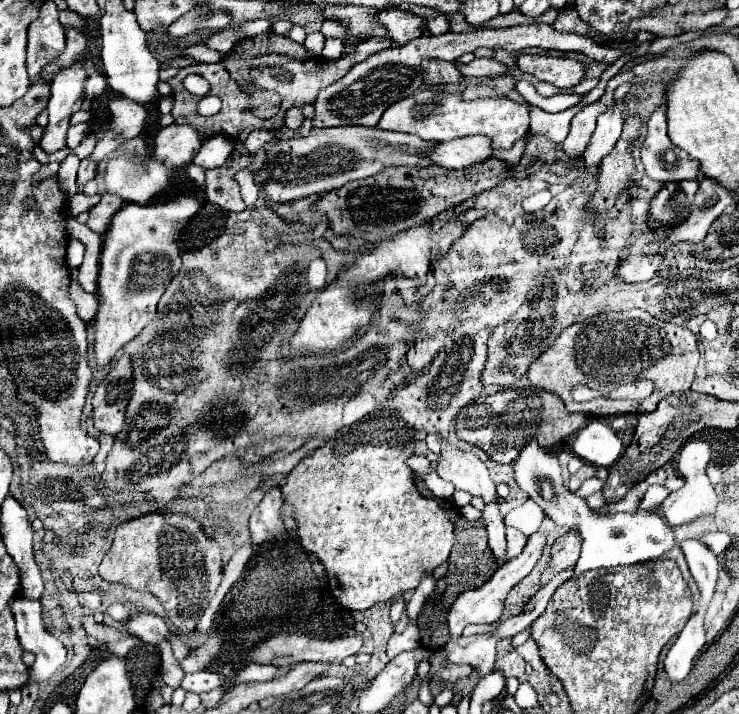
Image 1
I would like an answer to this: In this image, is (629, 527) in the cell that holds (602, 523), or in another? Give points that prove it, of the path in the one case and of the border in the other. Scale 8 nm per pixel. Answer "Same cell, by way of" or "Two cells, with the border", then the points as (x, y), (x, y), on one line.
Same cell, by way of (616, 523)

